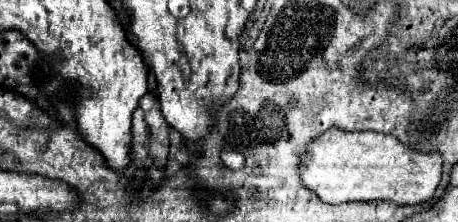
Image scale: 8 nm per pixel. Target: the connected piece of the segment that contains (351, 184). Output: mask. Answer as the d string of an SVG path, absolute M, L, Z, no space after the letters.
M328 130L322 138L316 138L308 144L306 152L300 158L300 176L302 182L316 192L328 204L342 202L374 202L374 200L394 200L396 204L420 204L434 196L434 190L442 176L442 156L438 152L422 154L404 144L394 136L380 132L344 132Z

